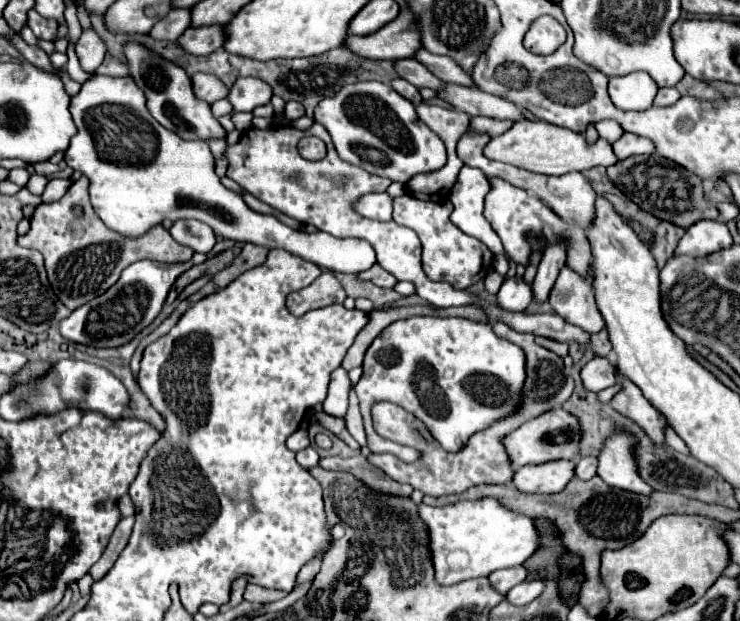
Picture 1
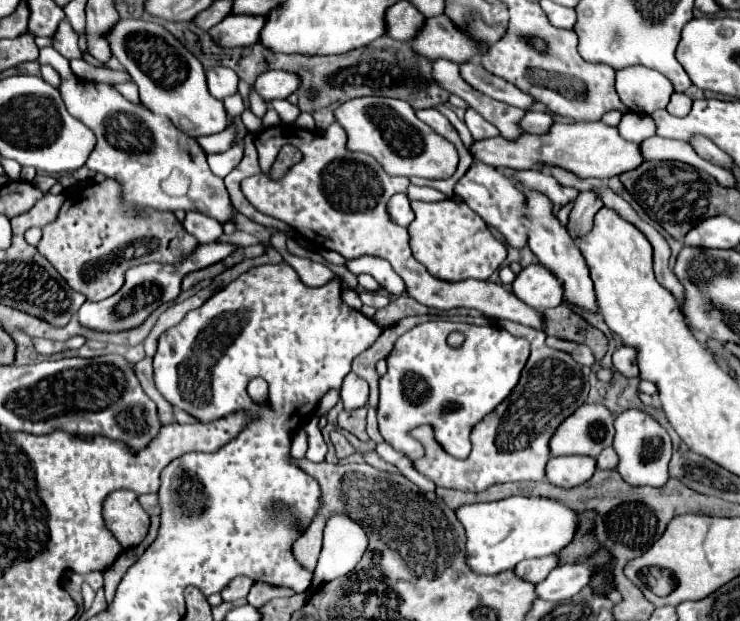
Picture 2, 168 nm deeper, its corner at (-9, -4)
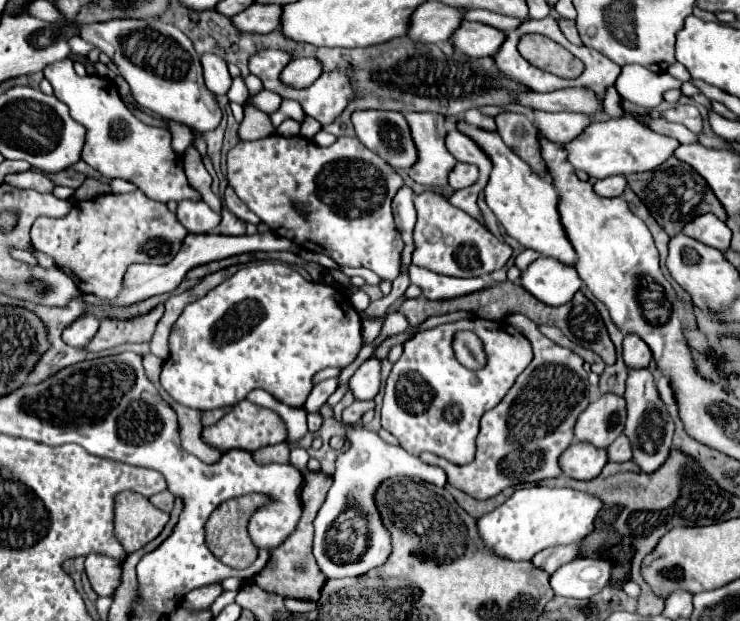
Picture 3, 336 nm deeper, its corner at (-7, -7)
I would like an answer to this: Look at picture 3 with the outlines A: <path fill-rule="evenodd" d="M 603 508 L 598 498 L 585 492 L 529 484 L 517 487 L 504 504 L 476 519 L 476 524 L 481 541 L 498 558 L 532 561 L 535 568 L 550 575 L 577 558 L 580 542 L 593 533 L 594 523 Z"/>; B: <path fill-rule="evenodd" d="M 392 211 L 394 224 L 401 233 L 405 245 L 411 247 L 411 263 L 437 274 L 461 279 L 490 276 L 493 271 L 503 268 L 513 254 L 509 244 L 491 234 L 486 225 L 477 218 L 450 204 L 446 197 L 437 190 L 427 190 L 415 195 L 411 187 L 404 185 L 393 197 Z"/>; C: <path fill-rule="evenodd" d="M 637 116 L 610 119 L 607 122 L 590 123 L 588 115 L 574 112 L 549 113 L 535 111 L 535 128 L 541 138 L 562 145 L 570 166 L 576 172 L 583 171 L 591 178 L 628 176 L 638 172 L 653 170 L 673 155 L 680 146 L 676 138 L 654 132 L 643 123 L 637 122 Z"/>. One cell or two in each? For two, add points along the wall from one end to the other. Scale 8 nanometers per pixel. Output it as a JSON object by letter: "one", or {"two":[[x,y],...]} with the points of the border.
{"A":{"two":[[579,543],[574,542],[566,545],[544,547],[532,560]]},"B":{"two":[[414,194],[415,222],[411,233],[411,246]]},"C":{"two":[[590,123],[576,136],[561,144]]}}

